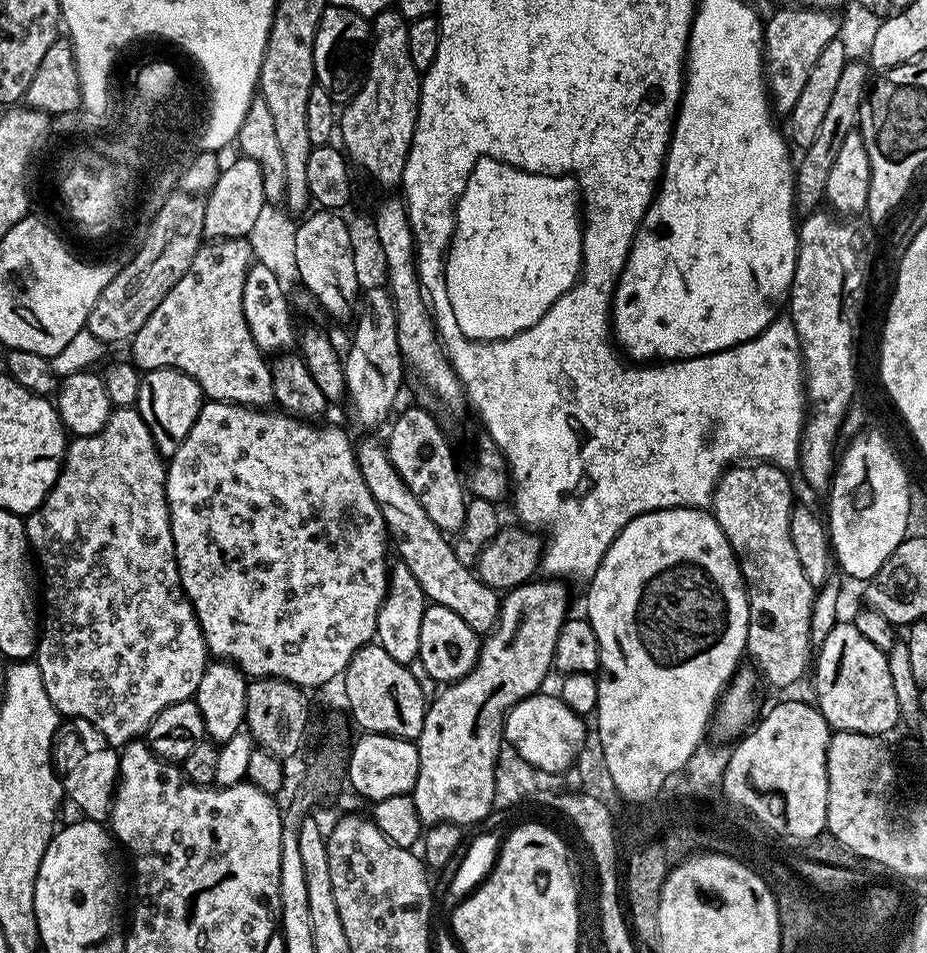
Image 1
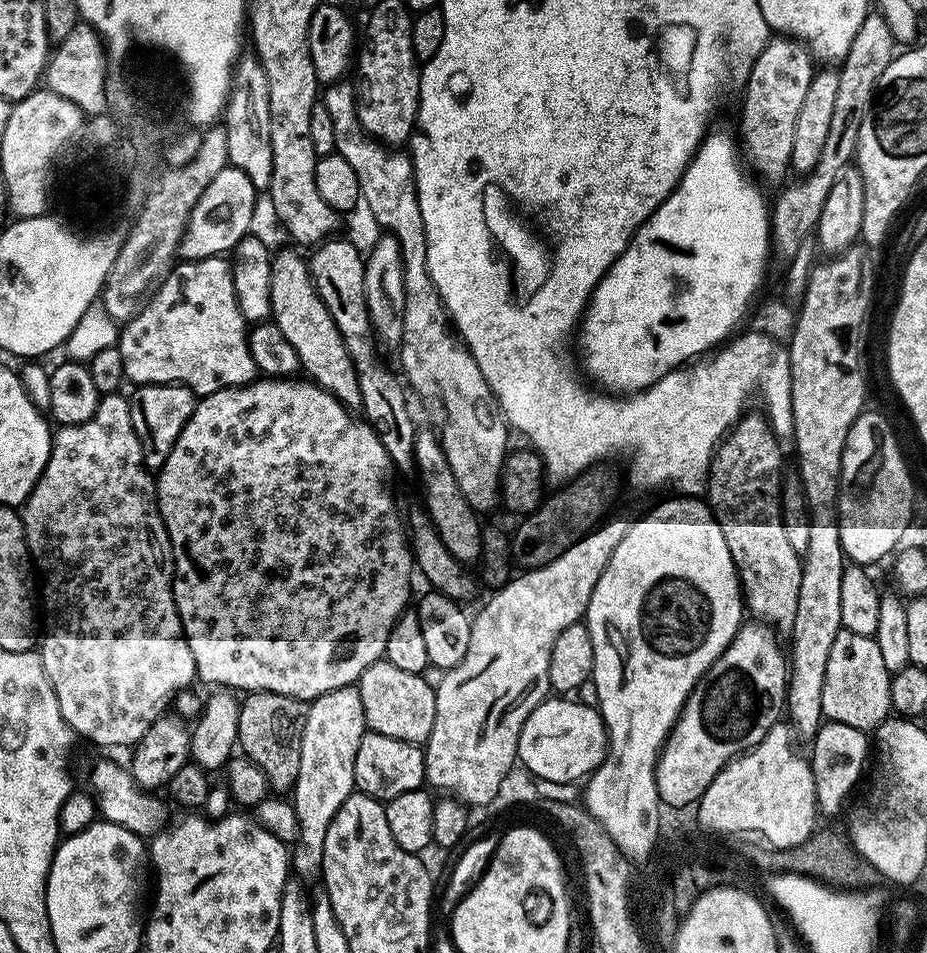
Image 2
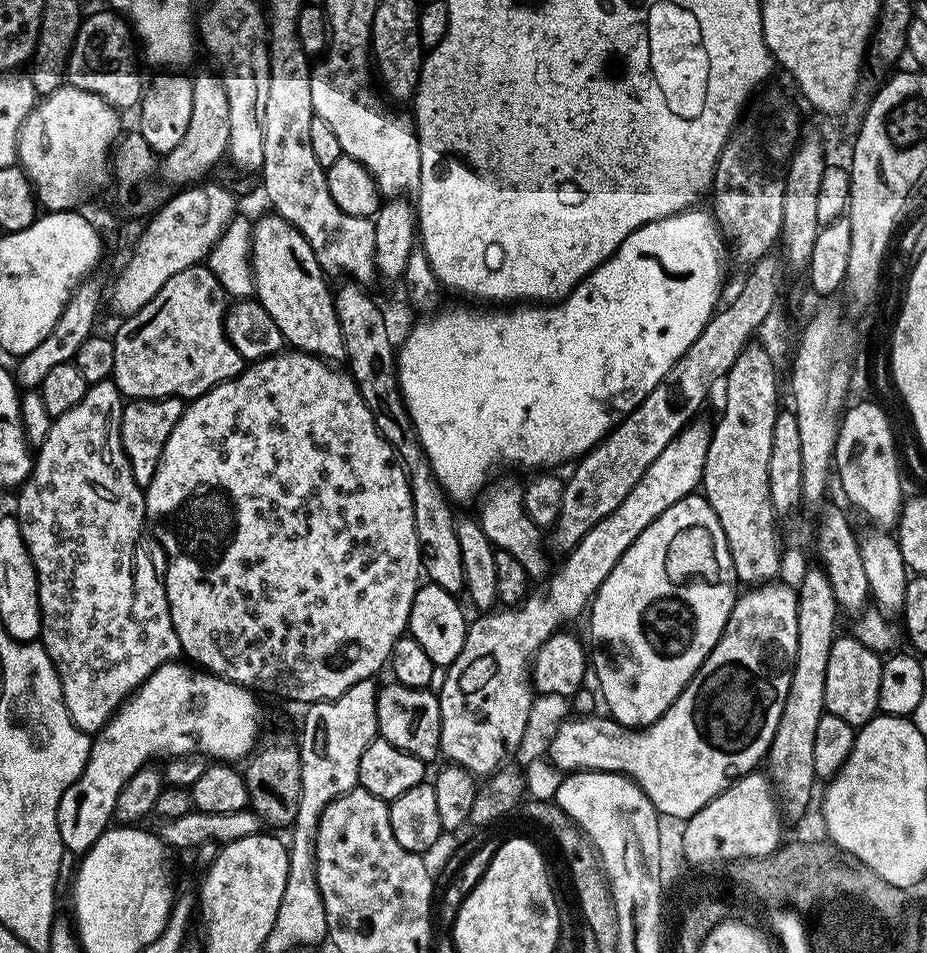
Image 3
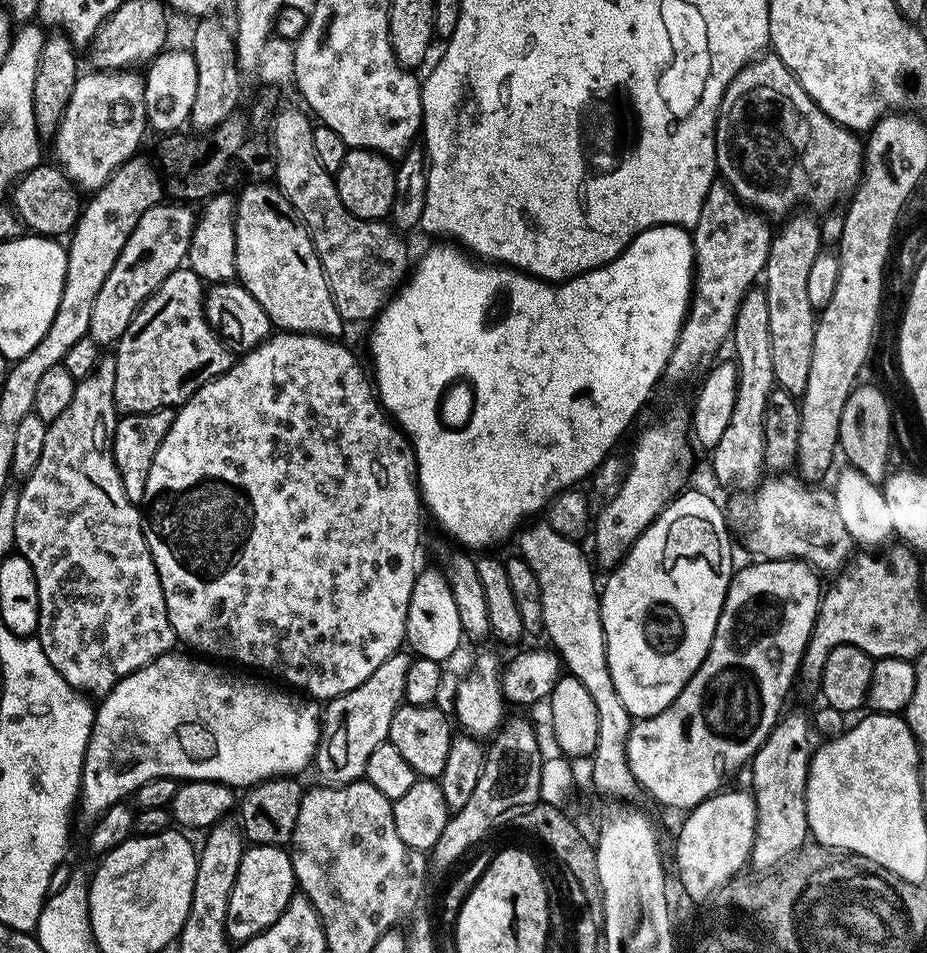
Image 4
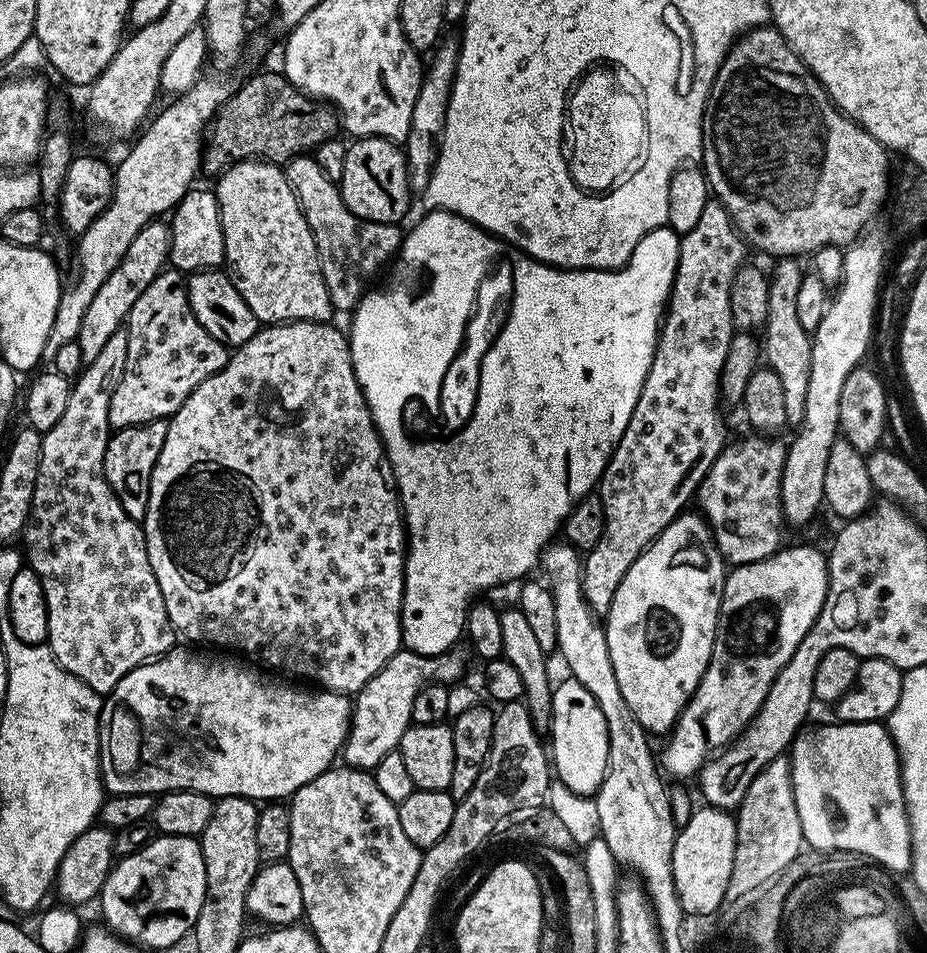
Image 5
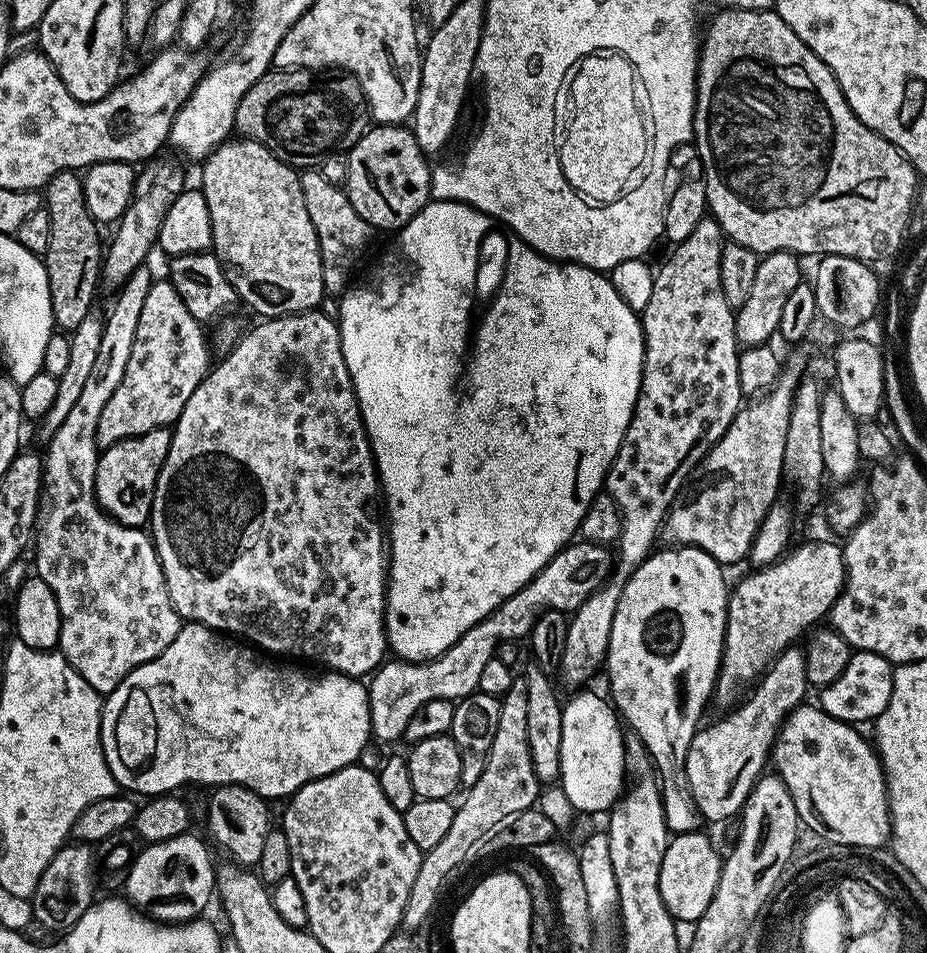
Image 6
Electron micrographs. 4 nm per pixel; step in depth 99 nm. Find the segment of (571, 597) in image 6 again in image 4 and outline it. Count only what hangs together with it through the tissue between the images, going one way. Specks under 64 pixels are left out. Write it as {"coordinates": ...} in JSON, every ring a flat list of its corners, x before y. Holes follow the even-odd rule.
{"coordinates":[[407,651,395,652,362,686,327,701,320,717,320,746,316,750,314,768,320,771,325,785,350,784,363,777,366,762,377,746,385,743,390,722,400,705,405,703,404,683,410,656],[408,655,408,656,407,656]]}

